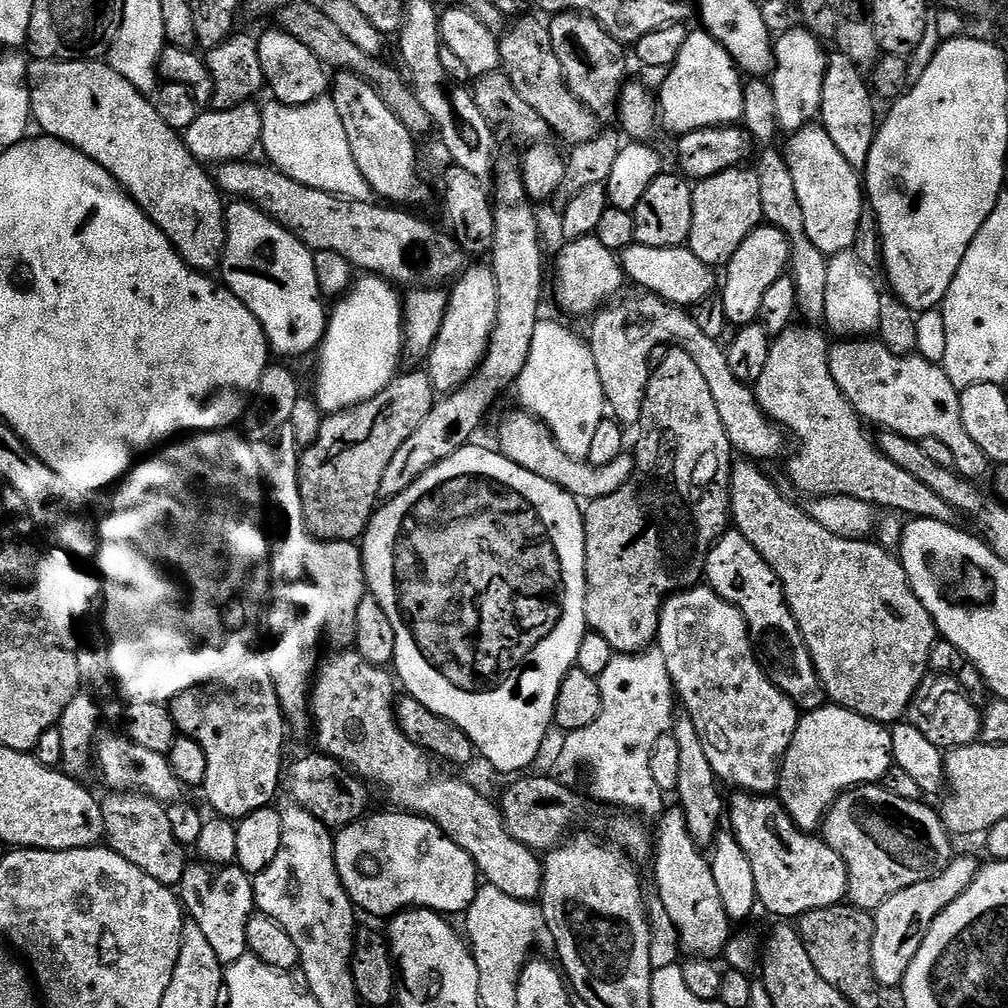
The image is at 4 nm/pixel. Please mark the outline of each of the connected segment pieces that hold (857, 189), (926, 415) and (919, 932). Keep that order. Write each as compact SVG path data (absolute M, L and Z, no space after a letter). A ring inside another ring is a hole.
M819 123L807 124L789 140L792 141L786 149L786 157L809 241L828 258L855 249L864 208L866 212L866 192L862 187L861 173L842 156L830 134Z
M876 338L841 339L836 343L828 349L830 374L834 382L838 382L838 390L842 390L842 394L850 402L850 406L854 406L854 410L860 417L869 425L877 424L877 429L902 434L902 438L918 441L938 438L938 442L950 446L951 452L954 453L955 471L967 480L983 481L982 478L987 474L988 468L990 472L990 462L986 454L982 454L982 449L972 441L970 434L966 434L960 405L961 389L956 388L954 382L950 382L947 368L927 361L917 354L911 356L894 354L894 350L890 350Z
M957 855L946 870L942 870L942 874L926 882L918 882L918 886L906 886L906 890L898 890L898 894L886 898L886 902L882 902L882 906L875 909L872 957L876 980L879 981L881 989L899 989L903 985L906 970L910 962L914 962L914 954L918 954L934 918L938 918L938 914L946 910L946 906L950 906L954 898L958 898L969 888L977 871L978 863L976 864L974 857Z

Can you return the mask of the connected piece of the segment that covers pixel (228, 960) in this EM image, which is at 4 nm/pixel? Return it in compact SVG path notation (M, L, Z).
M205 862L189 863L178 885L180 903L191 923L202 926L202 934L210 941L220 963L227 966L238 962L248 952L246 926L256 908L253 877L235 866L217 866Z

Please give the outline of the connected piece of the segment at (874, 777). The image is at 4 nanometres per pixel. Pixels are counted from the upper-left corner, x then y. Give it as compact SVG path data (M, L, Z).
M825 706L805 711L798 722L798 730L794 730L794 738L790 742L790 750L786 754L783 766L780 767L780 787L778 789L778 799L790 814L790 818L803 832L815 833L828 817L828 811L834 806L834 802L843 792L848 792L852 788L859 788L862 784L880 784L884 775L894 767L892 758L892 733L885 725L874 722L870 718L862 718L862 714L854 714L845 708L835 706Z

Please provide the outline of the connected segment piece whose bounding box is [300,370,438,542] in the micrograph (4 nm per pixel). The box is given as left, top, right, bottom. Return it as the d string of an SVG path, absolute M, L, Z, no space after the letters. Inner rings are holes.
M427 371L408 372L397 375L381 392L374 394L366 402L344 412L334 412L320 428L316 441L303 449L300 458L300 489L302 504L308 522L308 528L320 540L346 540L356 542L368 530L368 523L378 507L381 499L380 487L382 476L386 474L386 466L390 466L390 458L402 450L402 442L426 422L426 414L436 404L438 393Z

